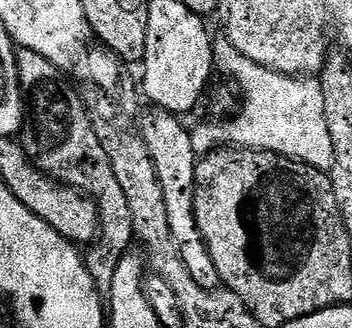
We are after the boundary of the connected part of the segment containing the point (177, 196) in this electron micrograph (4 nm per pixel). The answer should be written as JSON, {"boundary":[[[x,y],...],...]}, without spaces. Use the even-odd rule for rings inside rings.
{"boundary":[[[155,107],[144,117],[141,134],[149,149],[149,157],[153,157],[157,179],[161,181],[161,193],[165,196],[165,213],[169,216],[169,233],[173,233],[173,241],[179,247],[179,256],[185,261],[189,275],[193,277],[193,281],[197,281],[197,285],[201,285],[201,289],[218,291],[221,284],[217,265],[213,265],[213,257],[209,255],[205,237],[201,237],[201,229],[197,229],[195,216],[197,165],[201,157],[193,149],[191,127],[183,122],[184,120],[173,112]]]}

